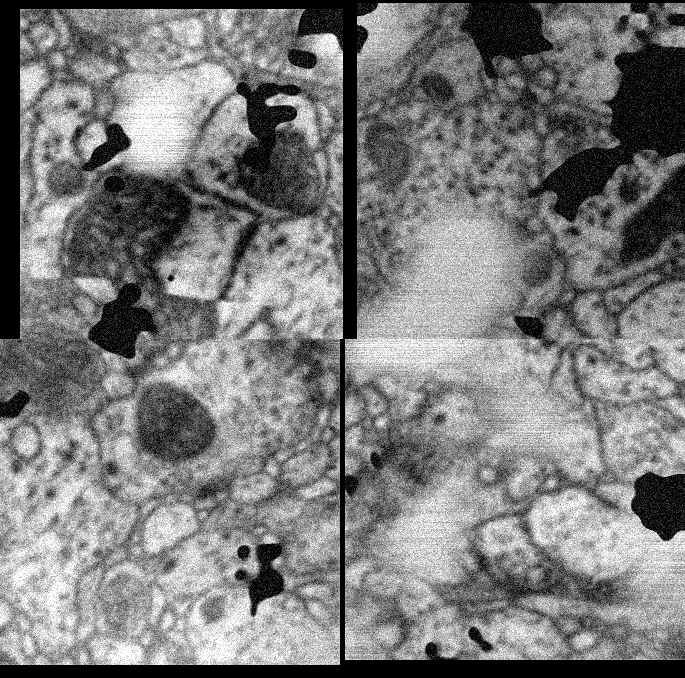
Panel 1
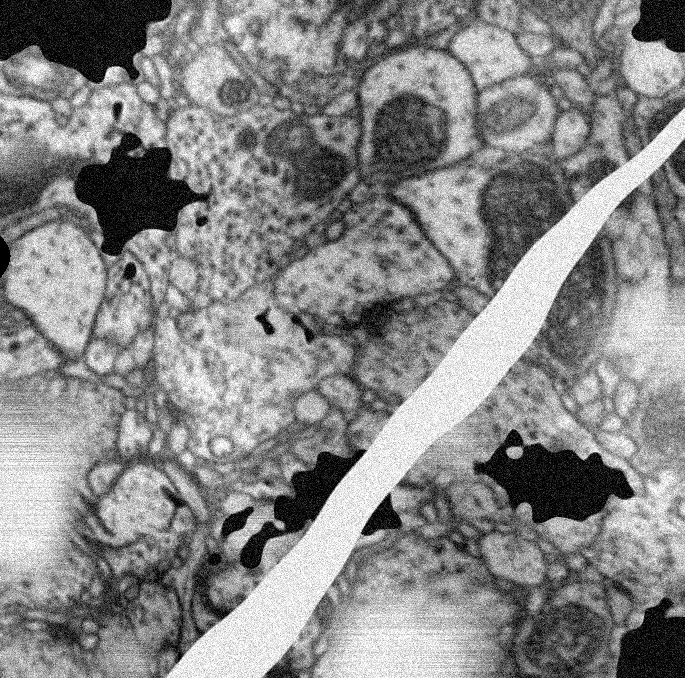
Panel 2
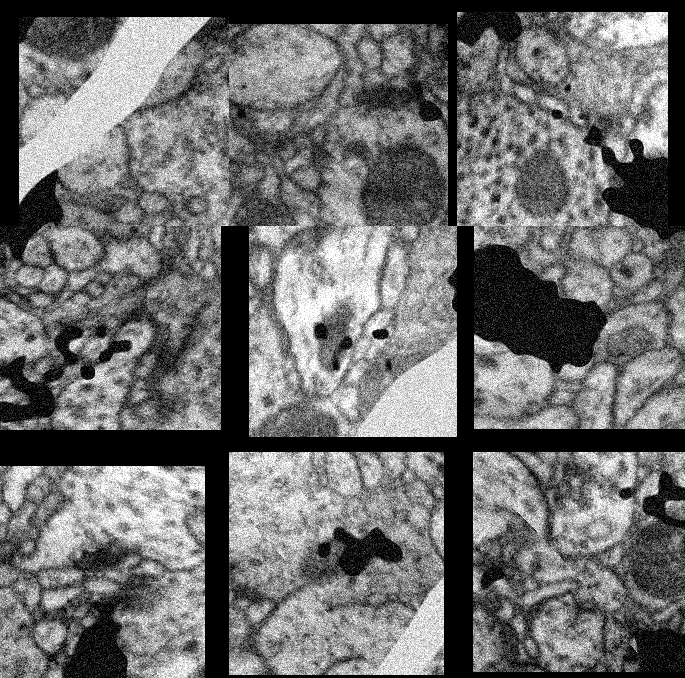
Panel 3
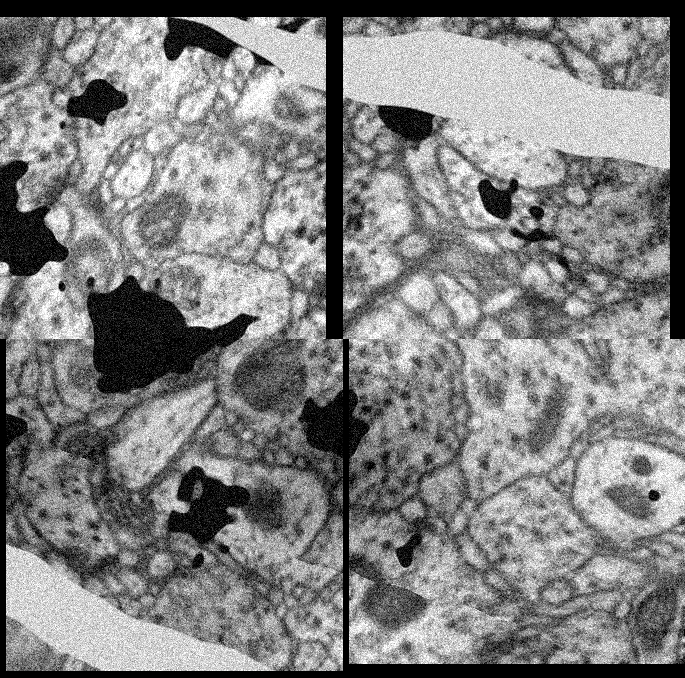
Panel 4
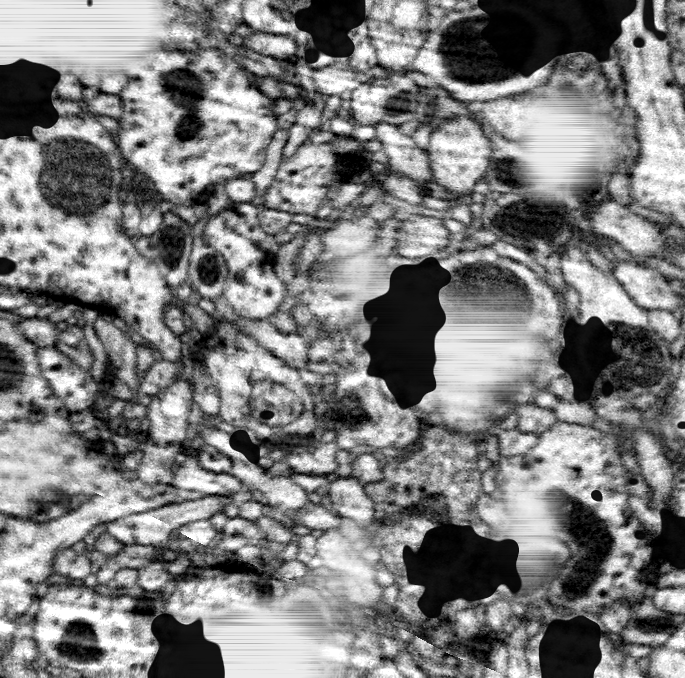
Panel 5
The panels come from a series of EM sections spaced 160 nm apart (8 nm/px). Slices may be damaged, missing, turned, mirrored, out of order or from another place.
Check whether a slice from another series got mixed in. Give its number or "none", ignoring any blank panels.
5

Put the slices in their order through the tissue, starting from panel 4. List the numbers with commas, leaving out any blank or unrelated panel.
4, 2, 1, 3

